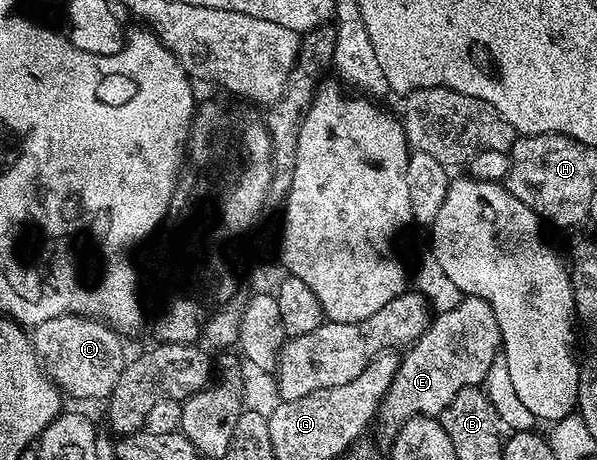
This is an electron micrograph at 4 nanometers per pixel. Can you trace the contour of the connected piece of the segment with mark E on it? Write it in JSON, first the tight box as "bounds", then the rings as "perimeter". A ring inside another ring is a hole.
{"bounds":[383,296,501,422],"perimeter":[[[465,296],[453,310],[440,313],[406,352],[409,353],[400,359],[393,385],[383,401],[384,411],[389,411],[397,422],[415,415],[437,418],[464,388],[484,385],[491,364],[501,352],[499,322],[495,322],[486,300]]]}

